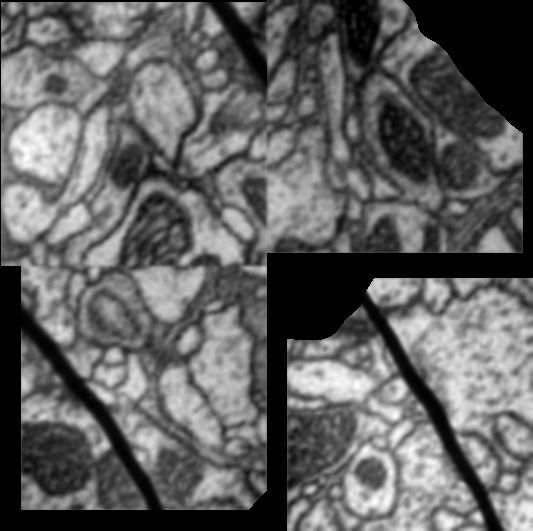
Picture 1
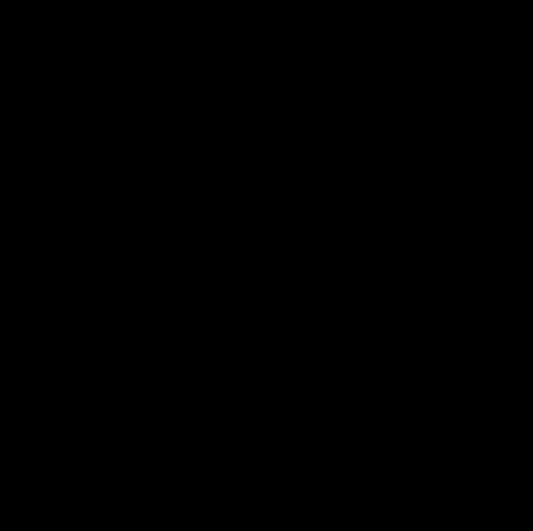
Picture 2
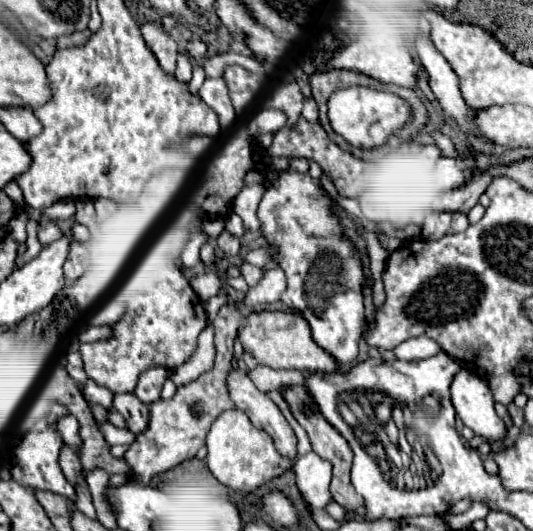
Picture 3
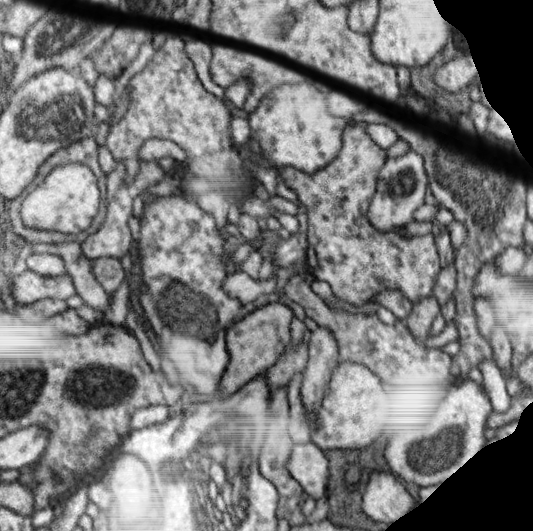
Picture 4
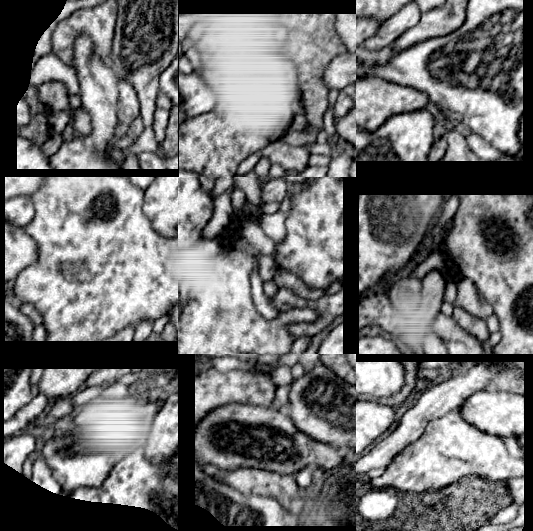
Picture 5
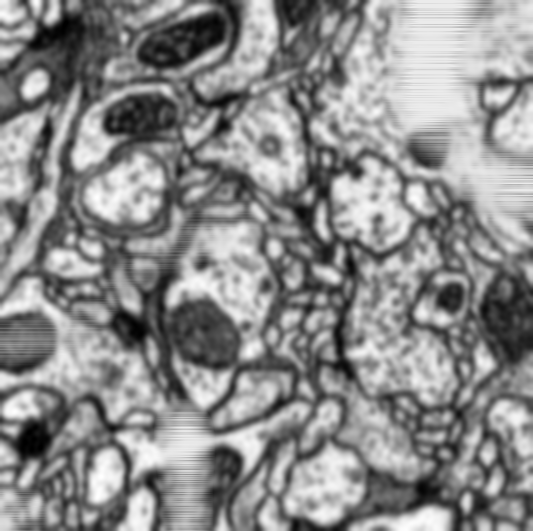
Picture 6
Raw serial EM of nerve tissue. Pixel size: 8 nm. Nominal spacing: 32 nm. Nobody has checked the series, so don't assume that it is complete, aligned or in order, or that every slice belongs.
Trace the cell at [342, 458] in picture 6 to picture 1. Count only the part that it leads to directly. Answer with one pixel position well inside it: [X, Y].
[43, 145]

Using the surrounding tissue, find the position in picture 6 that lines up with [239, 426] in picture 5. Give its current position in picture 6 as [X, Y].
[209, 43]

